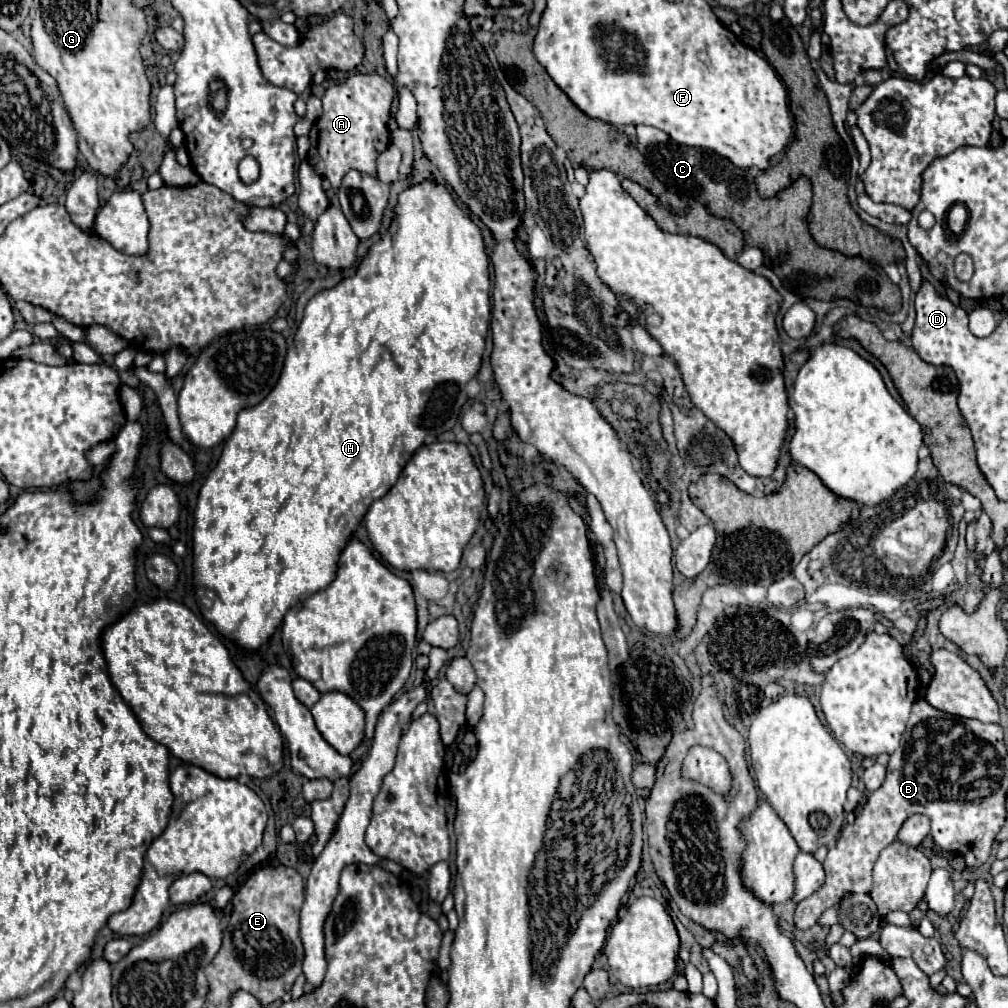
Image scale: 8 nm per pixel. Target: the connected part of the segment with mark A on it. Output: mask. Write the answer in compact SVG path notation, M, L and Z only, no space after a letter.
M351 75L341 85L329 85L321 97L323 113L309 131L311 149L307 159L313 171L329 179L333 187L339 187L343 175L351 169L375 177L377 155L391 145L387 121L393 95L395 87L379 75Z

